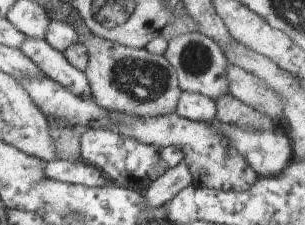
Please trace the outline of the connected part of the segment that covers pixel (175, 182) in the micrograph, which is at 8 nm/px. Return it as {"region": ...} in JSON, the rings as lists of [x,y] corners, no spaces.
{"region":[[[185,159],[181,160],[175,168],[166,169],[159,178],[148,184],[148,190],[143,194],[145,204],[149,208],[157,208],[161,204],[168,203],[181,190],[193,184],[191,171],[185,162]]]}

